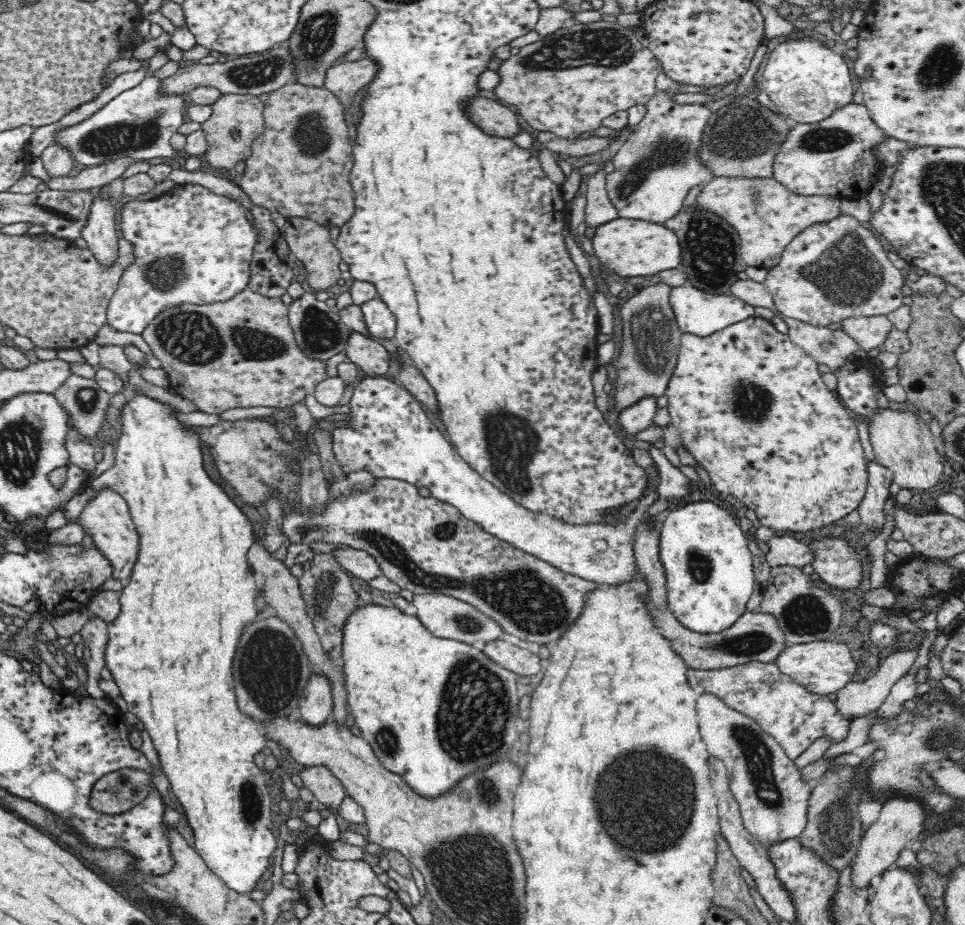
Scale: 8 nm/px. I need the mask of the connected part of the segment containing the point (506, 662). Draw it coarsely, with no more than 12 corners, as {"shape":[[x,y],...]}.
{"shape":[[501,639],[483,652],[519,677],[542,671],[536,655]]}

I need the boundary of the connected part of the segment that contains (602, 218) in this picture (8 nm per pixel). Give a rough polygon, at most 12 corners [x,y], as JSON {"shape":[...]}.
{"shape":[[601,170],[588,180],[584,223],[592,229],[618,218]]}

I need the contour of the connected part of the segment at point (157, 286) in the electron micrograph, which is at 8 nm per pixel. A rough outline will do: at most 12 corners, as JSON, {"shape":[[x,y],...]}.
{"shape":[[200,184],[122,207],[107,306],[141,335],[248,289],[247,209]]}

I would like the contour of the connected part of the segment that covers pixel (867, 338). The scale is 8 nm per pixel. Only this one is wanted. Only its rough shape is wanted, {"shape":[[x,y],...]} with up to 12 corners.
{"shape":[[886,315],[857,316],[840,330],[864,351],[882,345],[893,326]]}

